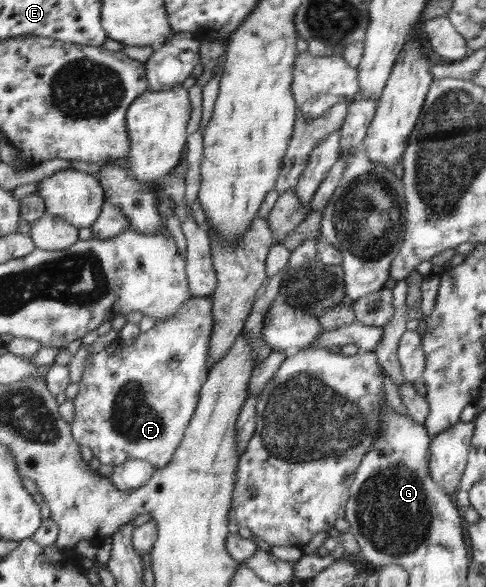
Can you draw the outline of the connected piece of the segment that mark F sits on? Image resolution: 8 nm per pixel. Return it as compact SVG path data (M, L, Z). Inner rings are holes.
M195 297L192 300L185 301L185 305L175 313L173 316L169 316L162 322L157 322L151 329L145 332L141 332L130 345L122 342L117 337L116 340L111 342L108 347L105 347L98 353L90 354L85 360L85 369L83 369L83 375L81 375L81 381L77 383L79 385L79 391L73 400L75 418L73 418L72 432L73 437L80 442L81 445L89 447L93 452L93 457L99 459L103 465L118 466L125 463L130 459L142 459L152 463L156 468L165 468L175 457L176 449L180 445L180 441L184 439L184 433L188 429L189 413L191 417L195 415L195 411L199 405L200 392L203 389L205 381L208 379L209 372L209 350L212 345L212 329L213 329L213 315L212 311L212 297Z

